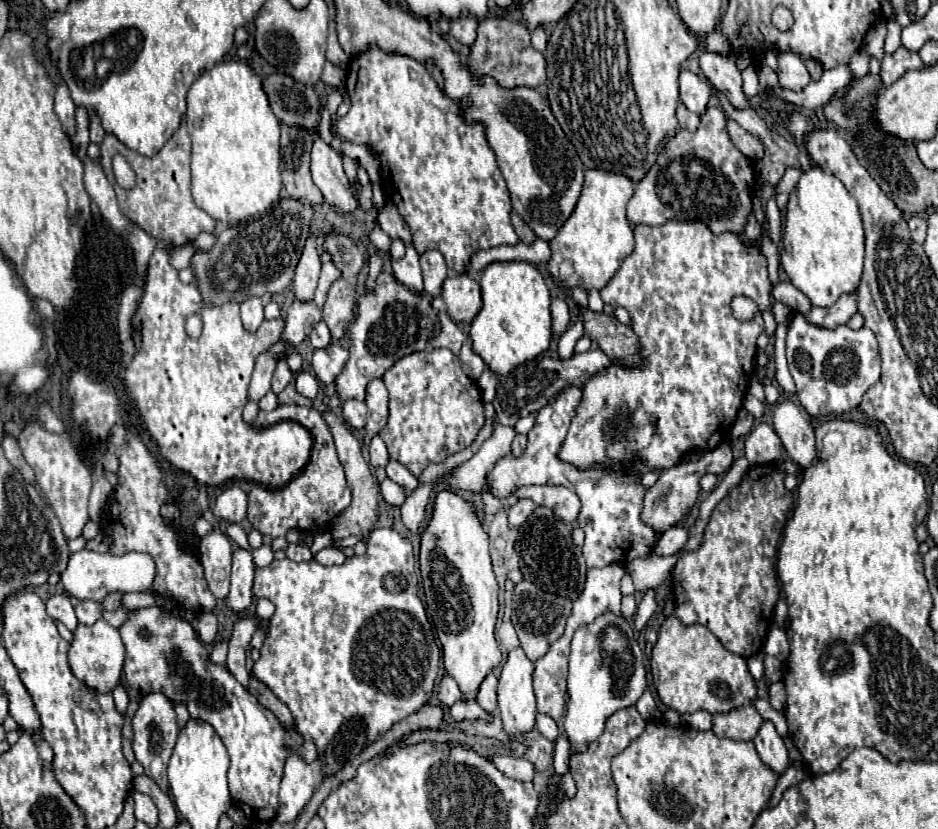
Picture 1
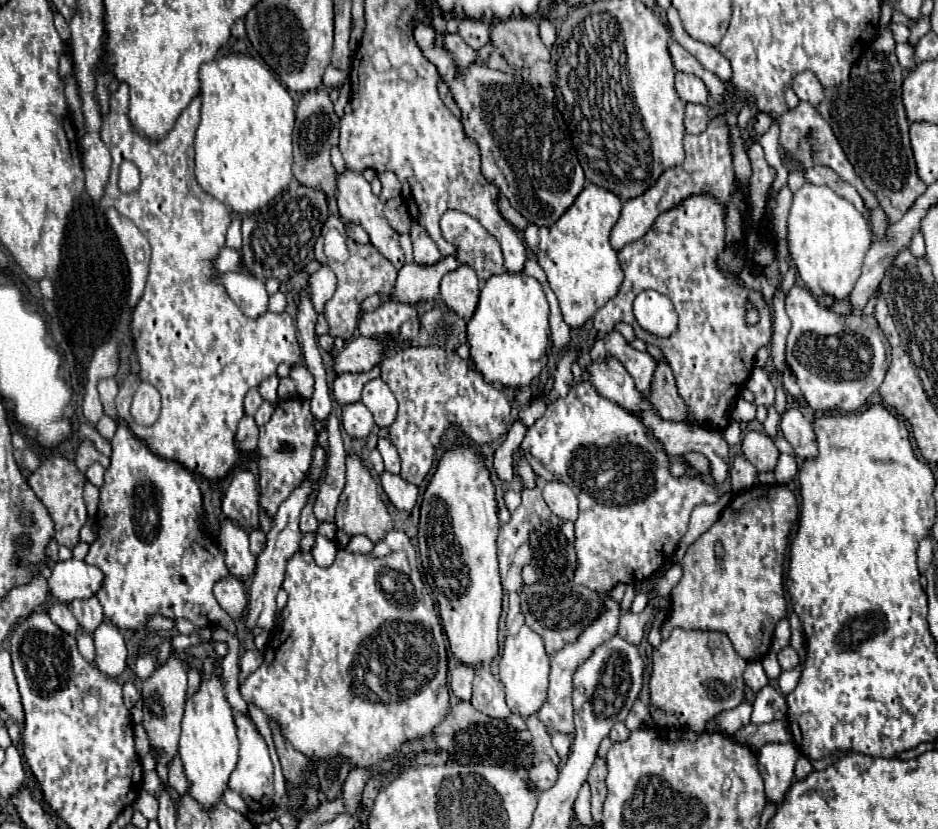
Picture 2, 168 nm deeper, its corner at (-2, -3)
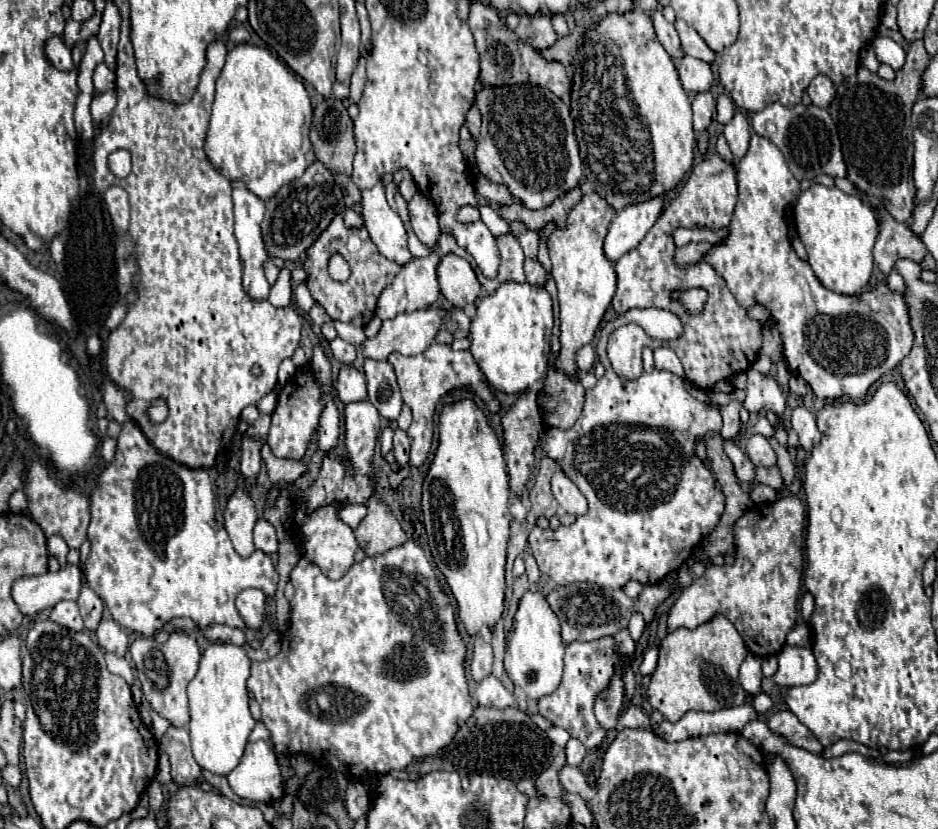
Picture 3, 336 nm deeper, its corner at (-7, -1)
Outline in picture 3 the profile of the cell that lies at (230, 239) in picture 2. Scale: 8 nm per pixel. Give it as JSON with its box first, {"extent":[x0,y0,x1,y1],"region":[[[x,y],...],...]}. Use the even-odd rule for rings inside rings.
{"extent":[231,180,269,300],"region":[[[241,180],[231,182],[233,188],[233,202],[235,202],[235,236],[239,242],[239,252],[241,252],[241,260],[243,260],[243,288],[245,292],[255,298],[255,300],[263,300],[269,296],[269,282],[265,278],[265,262],[267,262],[267,250],[263,244],[263,234],[261,234],[261,220],[263,220],[263,212],[265,212],[265,202],[259,200],[259,196],[255,196]]]}

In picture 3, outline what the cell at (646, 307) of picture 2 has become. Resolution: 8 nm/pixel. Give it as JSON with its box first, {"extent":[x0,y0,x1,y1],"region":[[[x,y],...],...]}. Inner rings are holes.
{"extent":[529,308,725,588],"region":[[[661,308],[633,310],[607,322],[597,342],[599,360],[607,370],[605,376],[597,382],[595,388],[587,390],[583,414],[573,428],[549,428],[545,432],[541,440],[545,454],[563,468],[563,472],[577,484],[589,502],[589,512],[579,516],[571,526],[559,526],[557,530],[543,530],[535,526],[529,534],[529,546],[541,574],[555,580],[557,584],[595,582],[607,588],[621,588],[629,580],[637,580],[643,586],[659,584],[667,574],[679,570],[685,564],[697,544],[703,544],[703,540],[719,524],[725,510],[725,496],[717,486],[713,472],[695,456],[695,446],[701,436],[721,430],[723,422],[719,410],[693,398],[683,380],[671,372],[643,372],[639,380],[631,382],[619,378],[611,368],[605,346],[609,334],[629,322],[639,324],[645,332],[649,332],[651,338],[679,338],[683,334],[681,320],[669,310]]]}

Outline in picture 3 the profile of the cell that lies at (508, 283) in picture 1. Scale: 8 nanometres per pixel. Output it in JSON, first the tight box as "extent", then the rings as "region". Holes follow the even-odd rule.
{"extent":[469,282,553,394],"region":[[[505,282],[497,288],[495,294],[479,300],[477,316],[471,322],[469,350],[493,390],[499,390],[505,394],[517,394],[535,386],[539,380],[547,376],[547,368],[549,368],[547,342],[551,338],[551,330],[553,330],[553,308],[551,308],[551,296],[545,292],[545,288],[527,284],[527,282],[525,284]]]}

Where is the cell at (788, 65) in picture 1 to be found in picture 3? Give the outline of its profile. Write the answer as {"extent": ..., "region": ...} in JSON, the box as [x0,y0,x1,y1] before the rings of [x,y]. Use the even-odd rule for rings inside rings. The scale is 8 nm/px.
{"extent":[807,74,835,108],"region":[[[817,74],[809,88],[807,88],[807,94],[811,96],[813,104],[819,106],[819,108],[827,108],[835,96],[835,84],[833,80],[827,76],[827,74]]]}

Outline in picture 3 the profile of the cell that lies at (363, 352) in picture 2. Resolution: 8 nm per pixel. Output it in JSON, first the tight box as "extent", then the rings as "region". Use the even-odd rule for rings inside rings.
{"extent":[363,306,447,360],"region":[[[433,306],[433,308],[417,310],[417,312],[411,312],[411,314],[399,314],[391,320],[385,320],[377,338],[367,340],[363,344],[363,356],[365,358],[375,358],[375,360],[385,360],[391,352],[401,352],[405,356],[421,354],[425,348],[429,348],[431,342],[435,342],[435,334],[439,332],[439,326],[441,326],[445,314],[447,314],[445,308],[435,308]]]}

